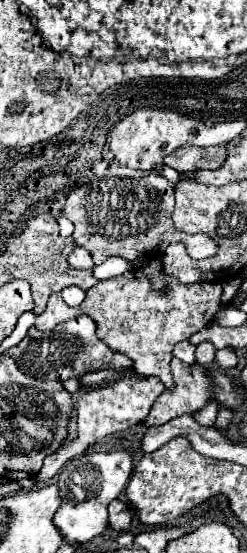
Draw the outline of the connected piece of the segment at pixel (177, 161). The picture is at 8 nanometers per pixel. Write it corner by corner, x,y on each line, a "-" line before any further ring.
226,144
200,148
200,146
182,146
166,158
166,166
178,172
192,170
218,170
226,162

